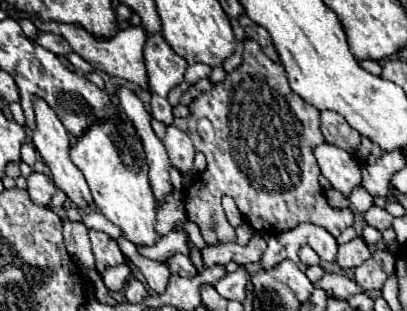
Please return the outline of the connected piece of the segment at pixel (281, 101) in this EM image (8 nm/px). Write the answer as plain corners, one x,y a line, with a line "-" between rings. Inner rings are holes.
244,39
242,47
242,63
232,73
228,73
224,81
216,83
208,93
204,93
202,99
194,99
188,107
190,115
186,119
174,119
174,125
188,133
194,147
202,151
208,161
204,181
192,181
192,185
186,189
184,205
188,219
200,227
206,245
224,241
224,209
220,209
220,199
224,195
230,195
248,223
254,223
254,219
262,217
272,231
288,231
300,223
314,223
338,237
346,227
354,223
354,215
350,213
350,209
332,209
318,185
320,167
314,157
314,147
324,143
324,137
320,133
320,111
302,101
302,97
298,97
290,89
282,65
268,59
256,39
-
200,119
208,119
212,123
212,139
198,135
196,125

